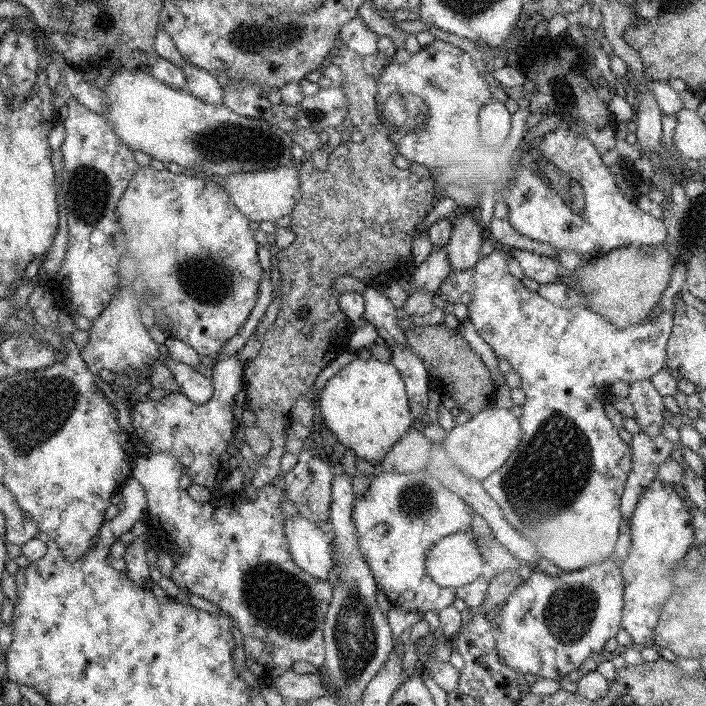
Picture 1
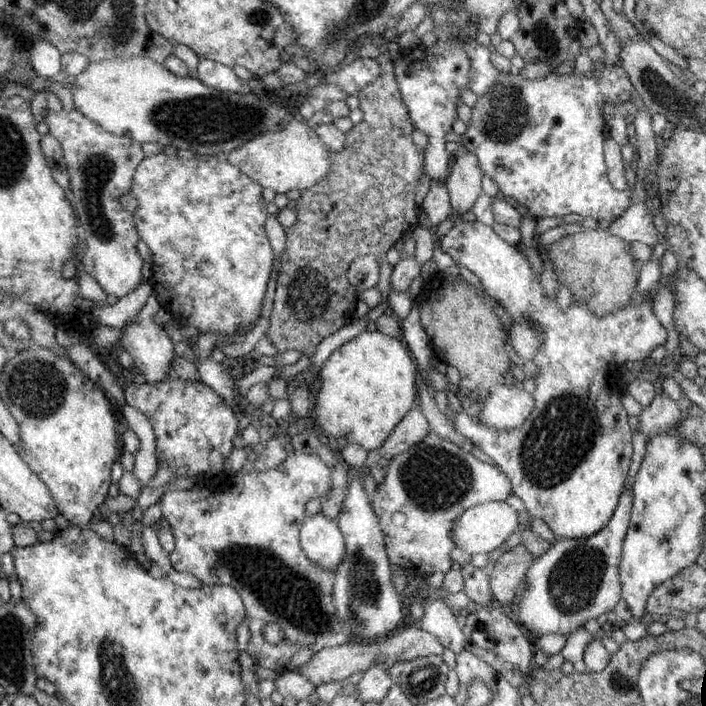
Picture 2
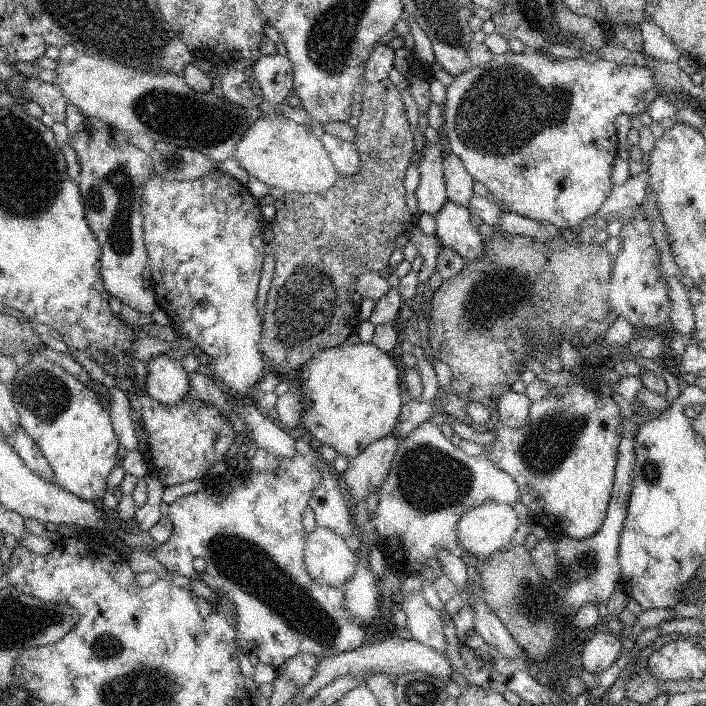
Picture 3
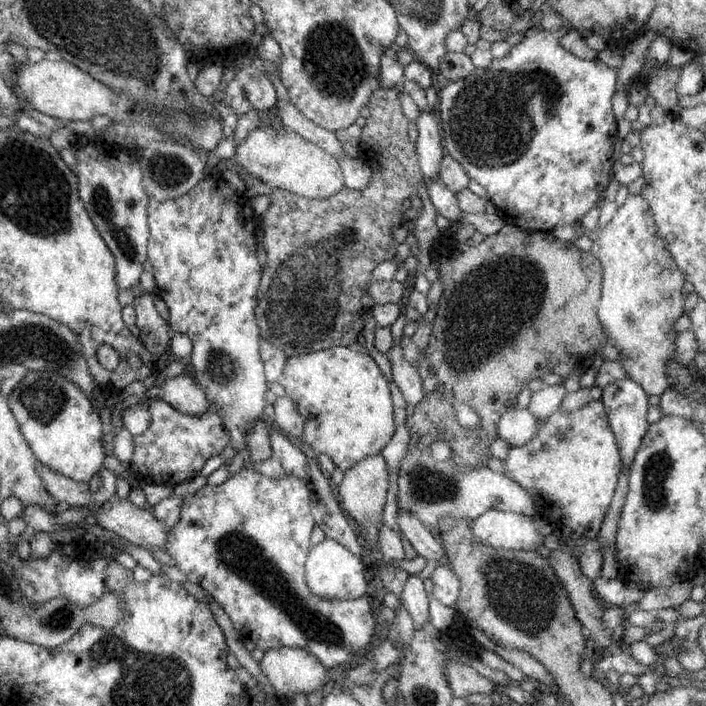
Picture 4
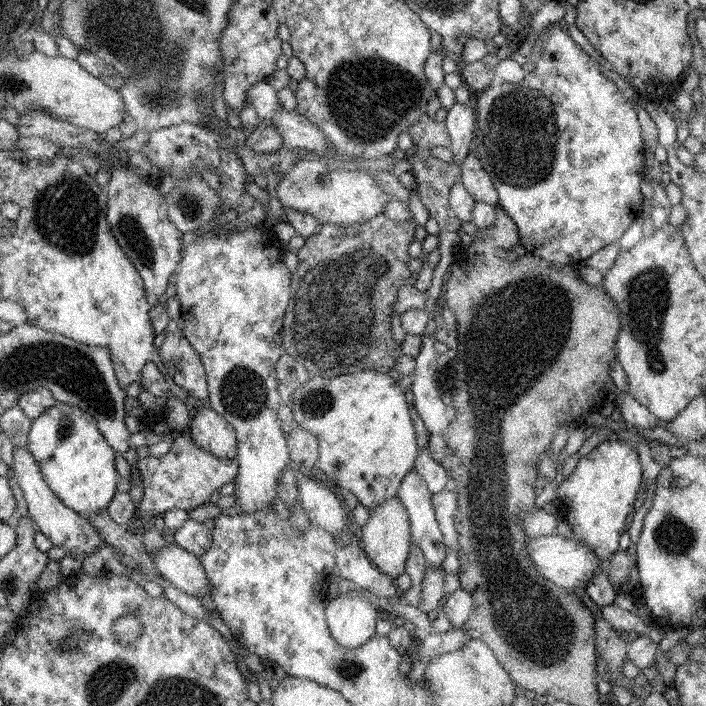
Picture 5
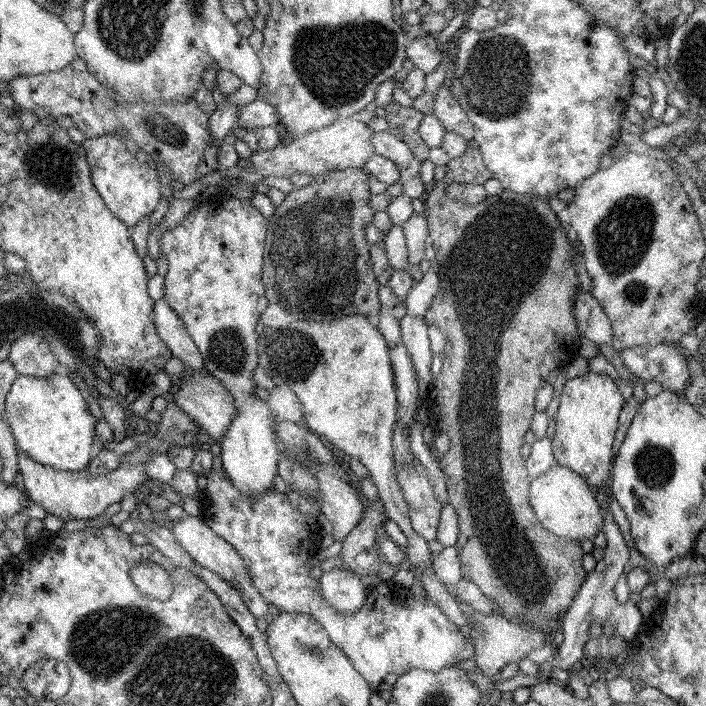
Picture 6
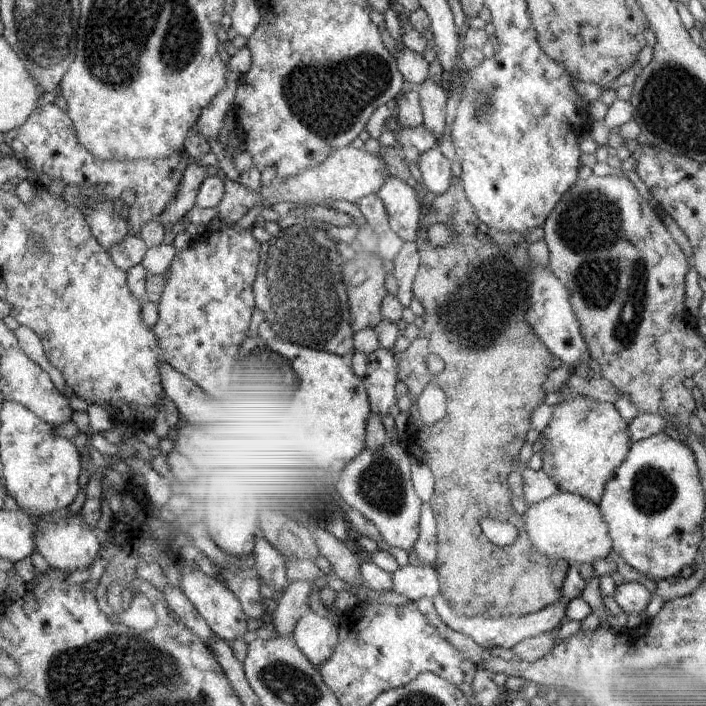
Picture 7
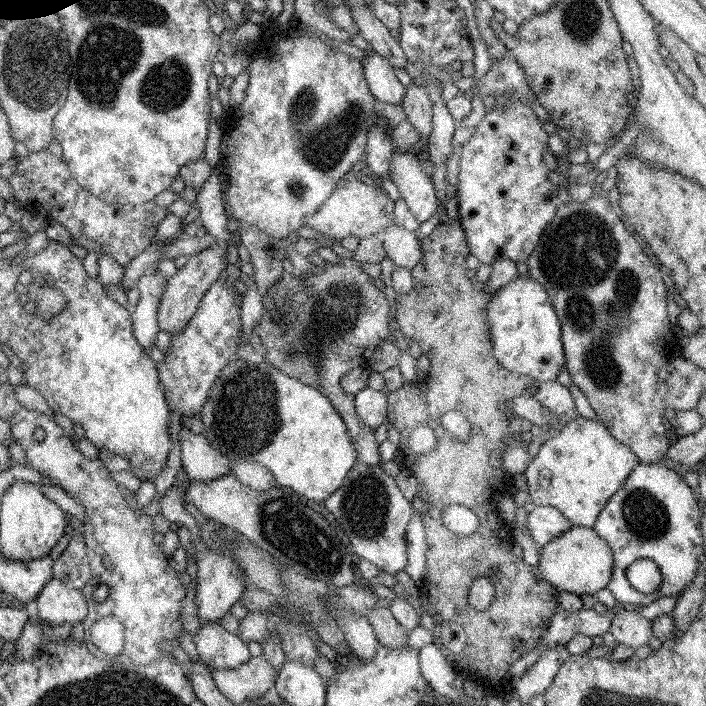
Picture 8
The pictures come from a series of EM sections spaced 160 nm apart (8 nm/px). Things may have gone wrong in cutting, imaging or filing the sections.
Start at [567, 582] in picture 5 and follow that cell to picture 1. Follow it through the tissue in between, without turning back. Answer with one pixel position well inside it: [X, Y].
[457, 560]

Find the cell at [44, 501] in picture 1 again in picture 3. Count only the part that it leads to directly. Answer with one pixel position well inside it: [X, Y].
[63, 419]

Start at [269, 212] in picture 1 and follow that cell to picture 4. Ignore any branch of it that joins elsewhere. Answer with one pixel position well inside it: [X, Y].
[281, 159]

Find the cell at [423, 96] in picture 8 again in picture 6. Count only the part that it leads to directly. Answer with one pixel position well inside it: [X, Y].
[449, 111]

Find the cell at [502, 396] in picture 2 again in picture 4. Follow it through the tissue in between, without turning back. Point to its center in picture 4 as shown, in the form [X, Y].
[517, 426]

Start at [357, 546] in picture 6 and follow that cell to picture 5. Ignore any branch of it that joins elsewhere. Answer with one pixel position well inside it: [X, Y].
[387, 537]

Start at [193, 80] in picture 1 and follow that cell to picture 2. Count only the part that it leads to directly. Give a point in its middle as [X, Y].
[216, 75]

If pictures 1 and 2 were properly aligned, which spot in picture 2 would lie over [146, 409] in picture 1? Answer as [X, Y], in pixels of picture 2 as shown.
[146, 385]

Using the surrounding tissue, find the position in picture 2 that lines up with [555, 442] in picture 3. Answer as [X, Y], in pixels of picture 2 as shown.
[562, 445]

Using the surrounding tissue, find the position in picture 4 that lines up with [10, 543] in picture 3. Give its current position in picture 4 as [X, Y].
[11, 540]

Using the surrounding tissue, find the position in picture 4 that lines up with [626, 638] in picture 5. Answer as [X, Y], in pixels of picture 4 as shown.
[605, 598]

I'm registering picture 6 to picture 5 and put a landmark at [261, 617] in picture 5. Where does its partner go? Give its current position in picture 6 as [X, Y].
[261, 567]

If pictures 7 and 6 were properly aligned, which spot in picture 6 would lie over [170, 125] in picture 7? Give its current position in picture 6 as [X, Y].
[182, 93]

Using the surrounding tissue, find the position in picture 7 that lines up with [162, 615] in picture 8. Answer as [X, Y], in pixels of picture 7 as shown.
[169, 580]

